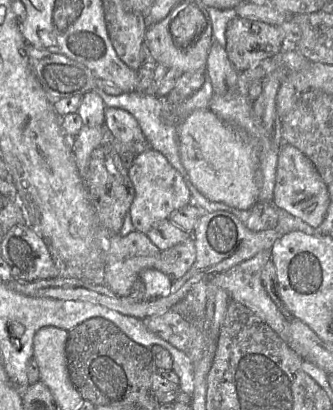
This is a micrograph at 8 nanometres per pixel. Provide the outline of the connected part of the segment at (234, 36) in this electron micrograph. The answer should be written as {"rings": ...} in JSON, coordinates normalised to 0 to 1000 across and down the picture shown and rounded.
{"rings":[[[709,39],[682,61],[676,124],[712,173],[730,176],[862,112],[838,61]]]}

